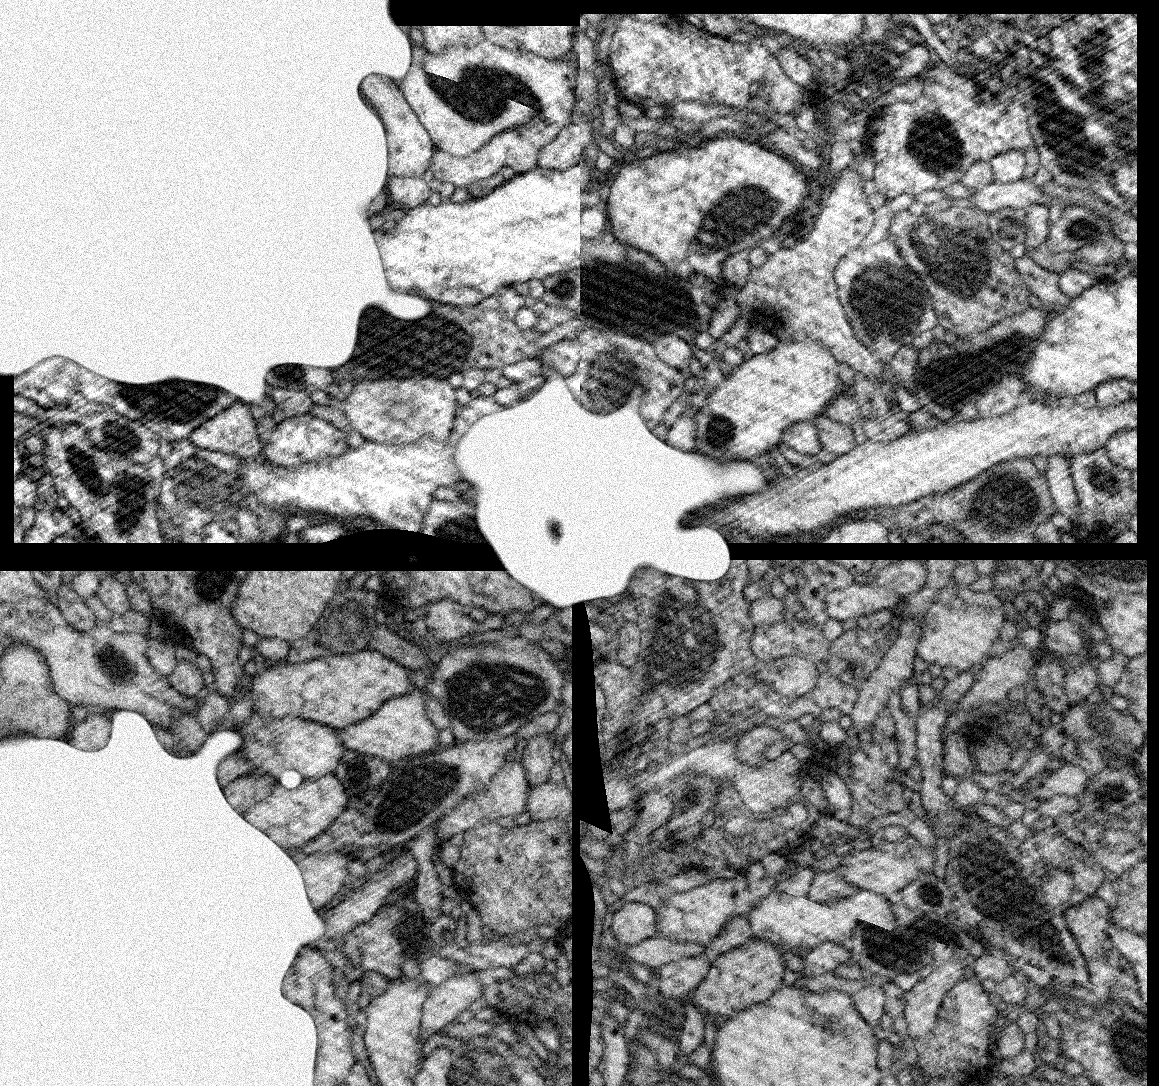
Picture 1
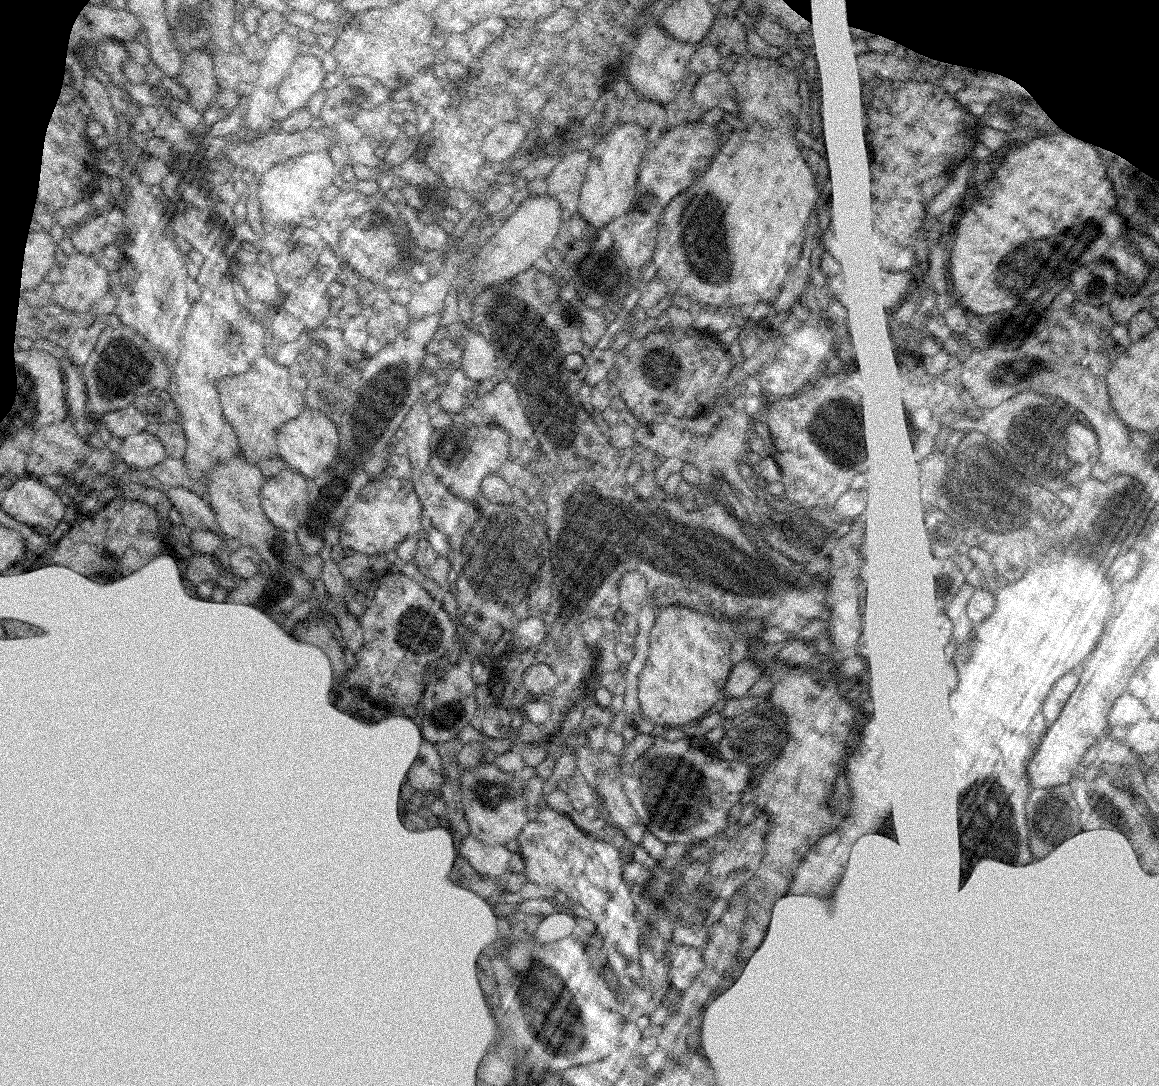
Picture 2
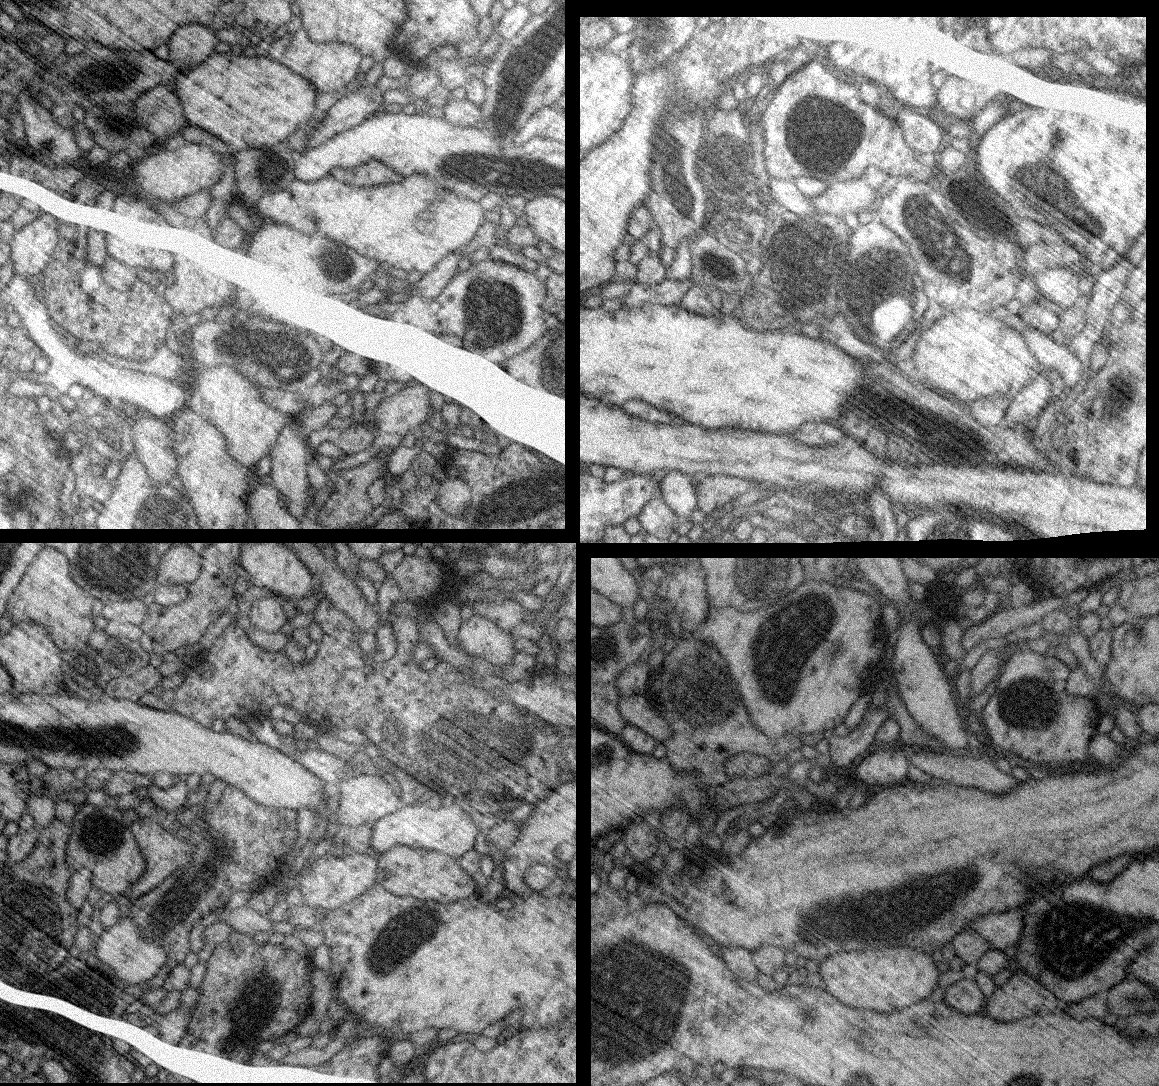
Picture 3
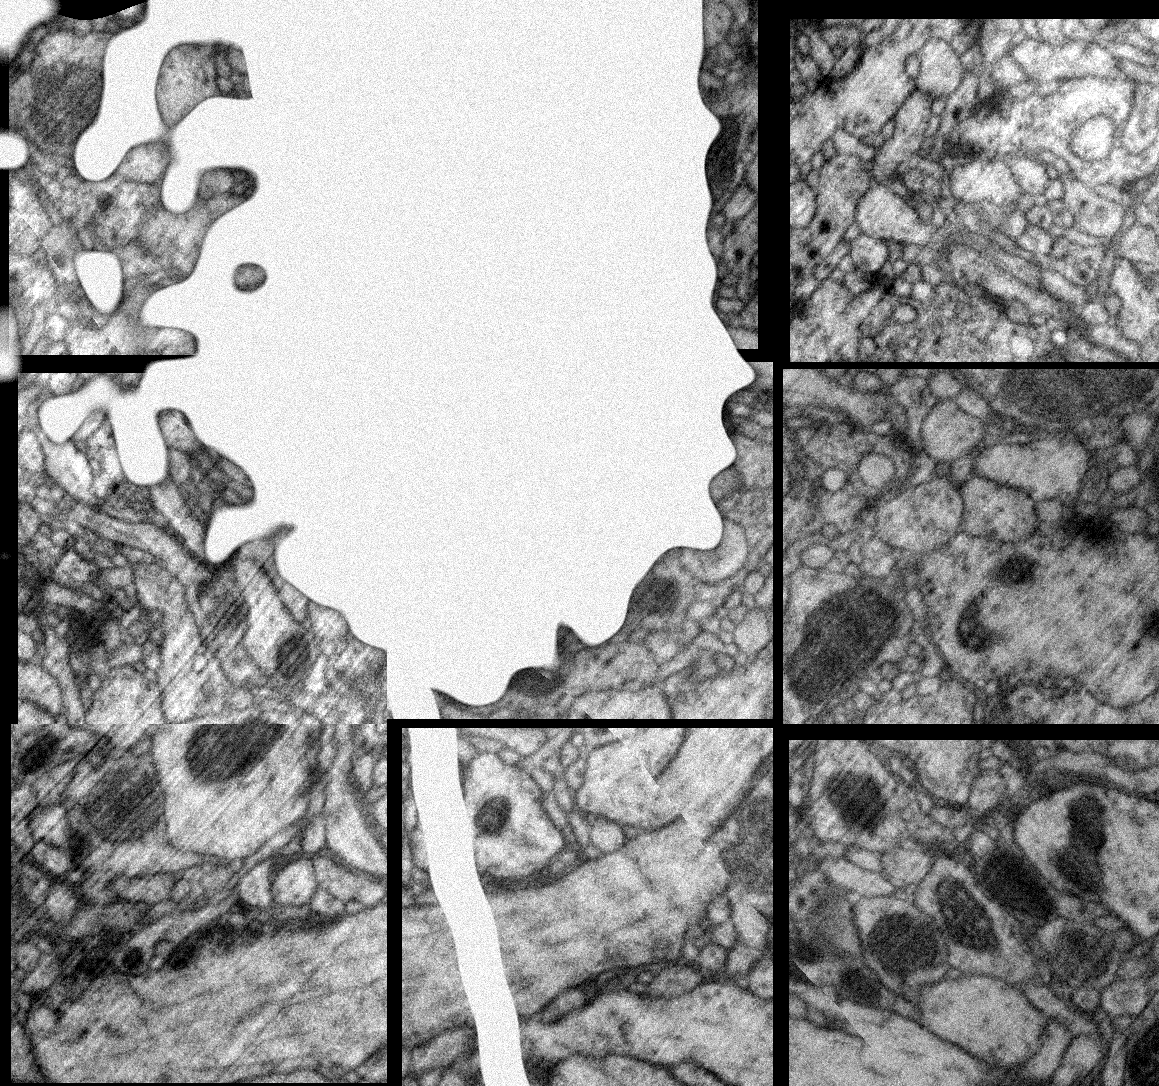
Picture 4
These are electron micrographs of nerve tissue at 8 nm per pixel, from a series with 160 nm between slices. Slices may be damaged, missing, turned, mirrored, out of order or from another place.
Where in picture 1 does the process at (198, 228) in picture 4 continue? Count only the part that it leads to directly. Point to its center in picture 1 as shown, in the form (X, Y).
(339, 690)

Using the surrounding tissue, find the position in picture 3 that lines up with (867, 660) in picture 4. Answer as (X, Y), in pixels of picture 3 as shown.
(291, 1022)

